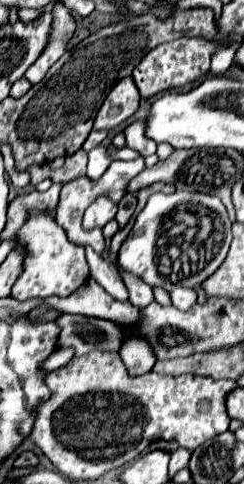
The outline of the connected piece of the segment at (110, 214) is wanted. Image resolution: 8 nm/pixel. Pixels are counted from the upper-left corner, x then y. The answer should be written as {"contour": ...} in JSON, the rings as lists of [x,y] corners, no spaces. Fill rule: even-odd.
{"contour":[[[96,199],[96,203],[92,203],[92,205],[86,209],[82,227],[84,227],[86,231],[92,231],[92,229],[96,229],[96,227],[102,229],[108,221],[114,219],[116,209],[118,209],[118,205],[112,203],[110,199]]]}

